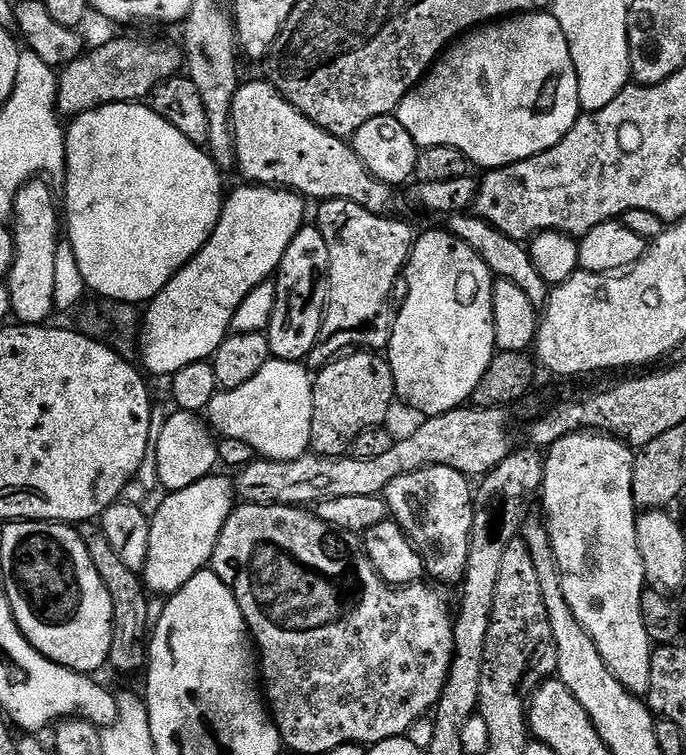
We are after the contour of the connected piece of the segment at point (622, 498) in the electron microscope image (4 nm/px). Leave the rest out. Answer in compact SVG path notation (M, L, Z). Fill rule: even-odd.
M595 430L575 432L547 445L544 456L543 519L548 529L560 575L563 597L579 624L594 639L599 653L628 691L647 695L654 646L642 618L641 598L646 591L642 554L638 554L638 509L632 497L632 468L636 464L633 449L615 436Z

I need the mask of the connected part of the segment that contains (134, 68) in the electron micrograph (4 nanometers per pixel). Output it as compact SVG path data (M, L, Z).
M108 40L96 49L85 51L59 73L56 81L56 110L61 117L75 118L83 112L107 104L130 104L143 101L164 80L177 75L185 67L183 47L179 43L163 44L160 40Z

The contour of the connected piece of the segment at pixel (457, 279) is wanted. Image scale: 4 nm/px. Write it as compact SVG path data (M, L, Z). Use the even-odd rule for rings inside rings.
M441 230L441 232L424 232L421 236L419 233L415 237L412 245L412 255L408 257L406 265L406 280L407 276L408 293L404 296L404 305L401 308L399 305L392 321L392 337L386 349L386 359L392 371L399 403L409 404L414 411L421 412L421 417L424 418L441 416L450 410L467 405L471 401L478 382L482 382L482 374L486 374L493 356L498 351L494 338L494 302L492 301L494 273L491 268L486 266L486 262L482 262L482 258L478 258L478 254L474 250L470 250L470 246L466 246L466 242L462 242L447 230Z

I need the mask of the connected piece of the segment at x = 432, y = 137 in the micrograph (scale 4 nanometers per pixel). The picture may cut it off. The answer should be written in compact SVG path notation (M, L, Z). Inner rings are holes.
M551 11L525 12L481 24L448 45L424 79L402 98L394 113L406 126L417 149L454 146L480 170L505 168L534 154L550 150L582 115L578 98L578 74L562 26Z

